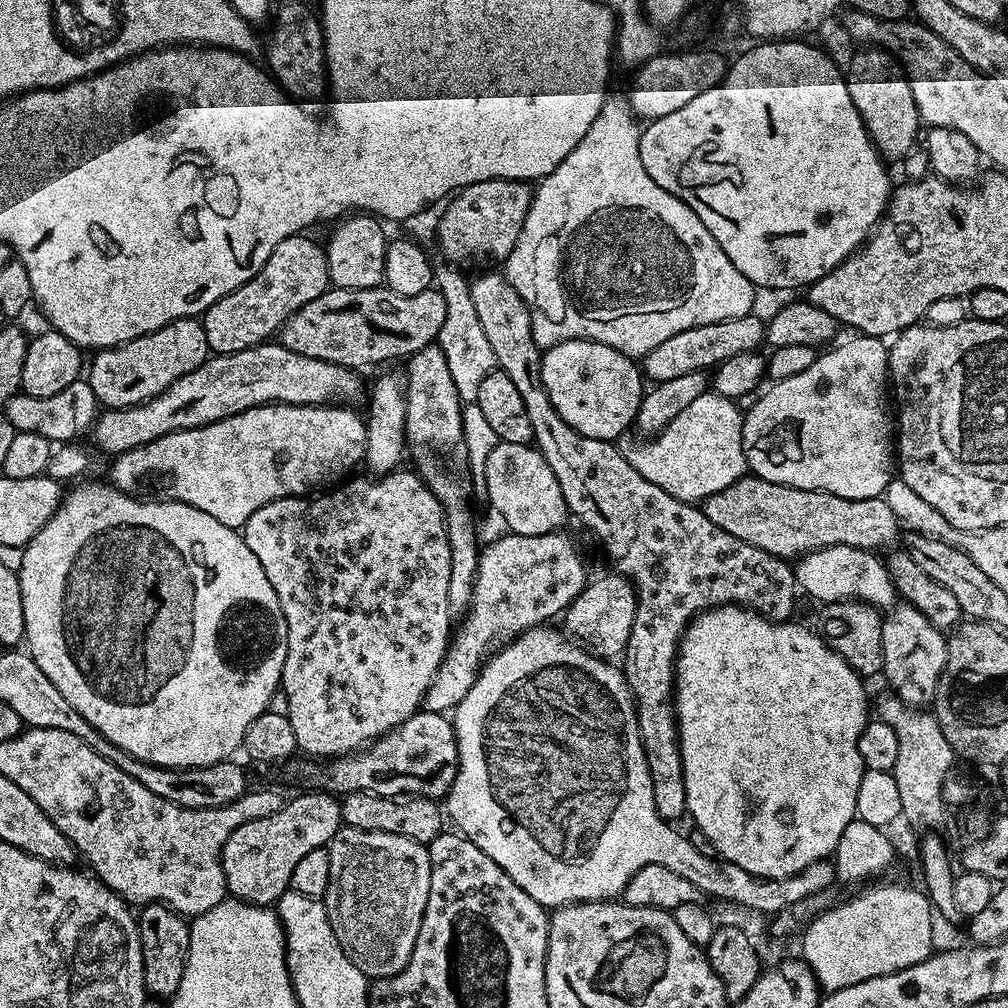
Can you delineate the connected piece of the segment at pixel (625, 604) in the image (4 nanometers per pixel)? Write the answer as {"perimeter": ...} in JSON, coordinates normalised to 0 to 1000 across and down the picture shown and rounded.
{"perimeter":[[[614,569],[595,571],[579,580],[573,593],[559,608],[559,622],[568,627],[572,636],[586,641],[596,652],[611,653],[618,648],[631,608],[631,582],[626,575]]]}

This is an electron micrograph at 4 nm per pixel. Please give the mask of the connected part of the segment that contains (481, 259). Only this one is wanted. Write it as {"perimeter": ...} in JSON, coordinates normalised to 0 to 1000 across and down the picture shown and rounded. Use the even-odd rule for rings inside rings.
{"perimeter":[[[483,179],[455,188],[441,201],[440,210],[432,223],[433,234],[437,237],[437,250],[441,254],[439,257],[452,264],[480,262],[483,258],[503,259],[514,240],[514,232],[518,232],[518,224],[522,220],[529,193],[529,184],[519,179]]]}

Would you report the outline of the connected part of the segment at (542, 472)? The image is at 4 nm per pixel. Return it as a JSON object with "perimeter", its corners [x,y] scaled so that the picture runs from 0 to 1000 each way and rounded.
{"perimeter":[[[495,438],[484,451],[481,464],[482,496],[494,508],[507,529],[533,533],[555,527],[565,509],[558,484],[535,445],[520,439]]]}

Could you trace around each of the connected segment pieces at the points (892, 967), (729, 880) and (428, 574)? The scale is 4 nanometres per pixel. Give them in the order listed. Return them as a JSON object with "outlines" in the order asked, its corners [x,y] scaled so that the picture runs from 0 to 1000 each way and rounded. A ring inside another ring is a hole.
{"outlines":[[[[891,877],[865,881],[838,897],[819,901],[797,922],[796,951],[806,959],[818,985],[859,974],[859,970],[899,962],[926,947],[923,929],[926,896],[916,884],[913,885]]],[[[691,847],[681,854],[678,860],[681,862],[683,873],[688,875],[688,879],[692,879],[692,883],[699,890],[708,889],[722,897],[743,901],[746,905],[764,905],[763,907],[776,905],[788,896],[813,885],[821,885],[829,873],[828,859],[824,852],[804,855],[800,863],[775,873],[756,873],[753,869],[746,869],[740,863],[736,863],[736,859],[728,859],[723,853],[716,853],[711,848]]],[[[401,467],[383,468],[369,474],[369,477],[346,475],[309,494],[285,492],[279,496],[269,496],[264,502],[252,506],[240,525],[244,542],[248,542],[248,546],[252,546],[252,554],[260,558],[260,565],[264,565],[268,581],[272,581],[272,589],[276,589],[276,597],[280,597],[280,609],[284,609],[286,644],[278,670],[278,683],[282,685],[285,693],[285,712],[288,720],[292,720],[295,743],[303,751],[332,752],[355,746],[370,734],[403,716],[403,712],[407,712],[412,706],[418,705],[421,689],[425,687],[427,677],[440,652],[440,644],[444,641],[450,615],[444,610],[446,538],[440,518],[440,503],[436,494],[426,486],[420,472],[412,467]]]]}

